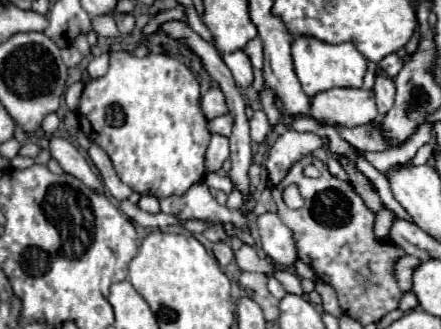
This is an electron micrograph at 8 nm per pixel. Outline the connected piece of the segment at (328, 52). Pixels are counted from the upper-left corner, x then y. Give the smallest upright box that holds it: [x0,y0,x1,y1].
[291,35,367,97]

